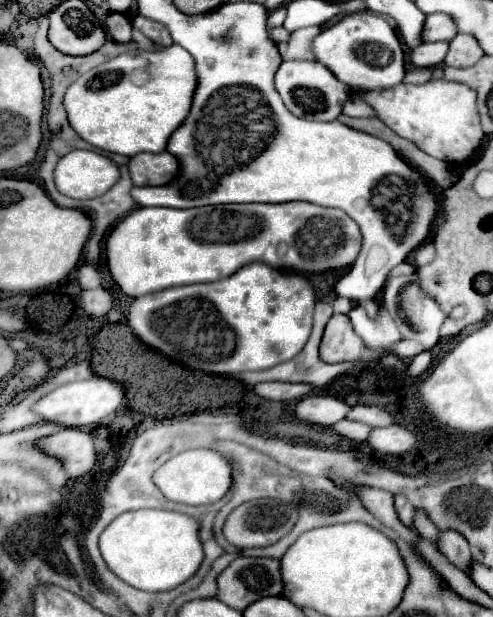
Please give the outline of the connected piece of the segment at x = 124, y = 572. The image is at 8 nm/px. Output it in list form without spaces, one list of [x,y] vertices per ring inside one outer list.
[[[140,509],[116,517],[100,535],[100,551],[108,567],[128,585],[142,591],[170,591],[188,581],[202,565],[200,523],[178,511]]]

